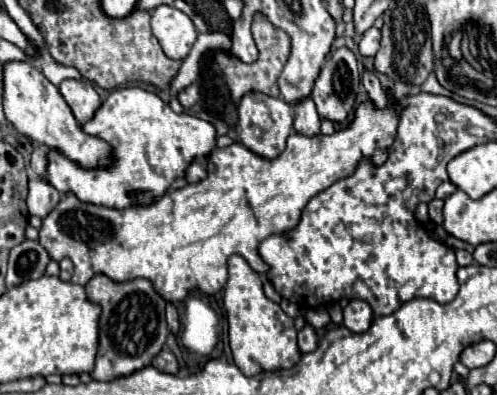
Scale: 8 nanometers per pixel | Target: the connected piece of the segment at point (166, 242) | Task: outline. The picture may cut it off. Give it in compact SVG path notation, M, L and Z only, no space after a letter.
M393 96L387 98L389 104L385 108L375 108L371 100L357 104L355 118L345 128L335 130L331 136L305 136L293 132L287 138L287 148L273 160L251 152L239 142L227 148L215 148L211 156L205 159L206 167L209 167L205 180L179 190L169 190L159 200L153 200L147 206L139 204L115 210L81 202L77 200L77 196L73 196L73 192L67 192L57 208L53 208L53 212L43 218L43 224L39 228L39 244L47 250L51 260L59 262L65 256L73 260L75 274L71 282L75 284L87 284L99 272L107 274L115 282L147 278L167 302L181 302L195 288L205 294L215 294L217 290L221 290L227 282L225 274L231 254L243 256L255 272L263 274L269 270L269 266L259 258L257 248L267 236L293 230L301 220L305 204L339 178L351 176L363 158L367 158L373 166L381 166L387 160L387 150L397 136L401 110Z

